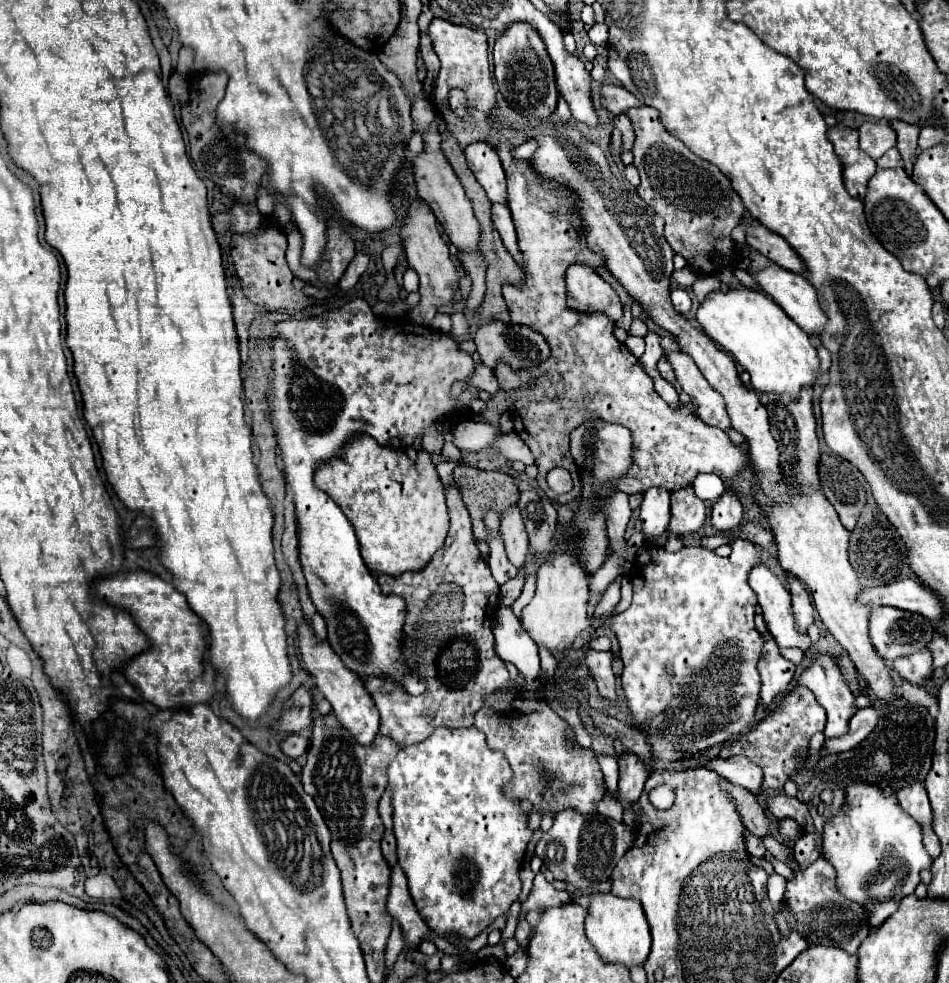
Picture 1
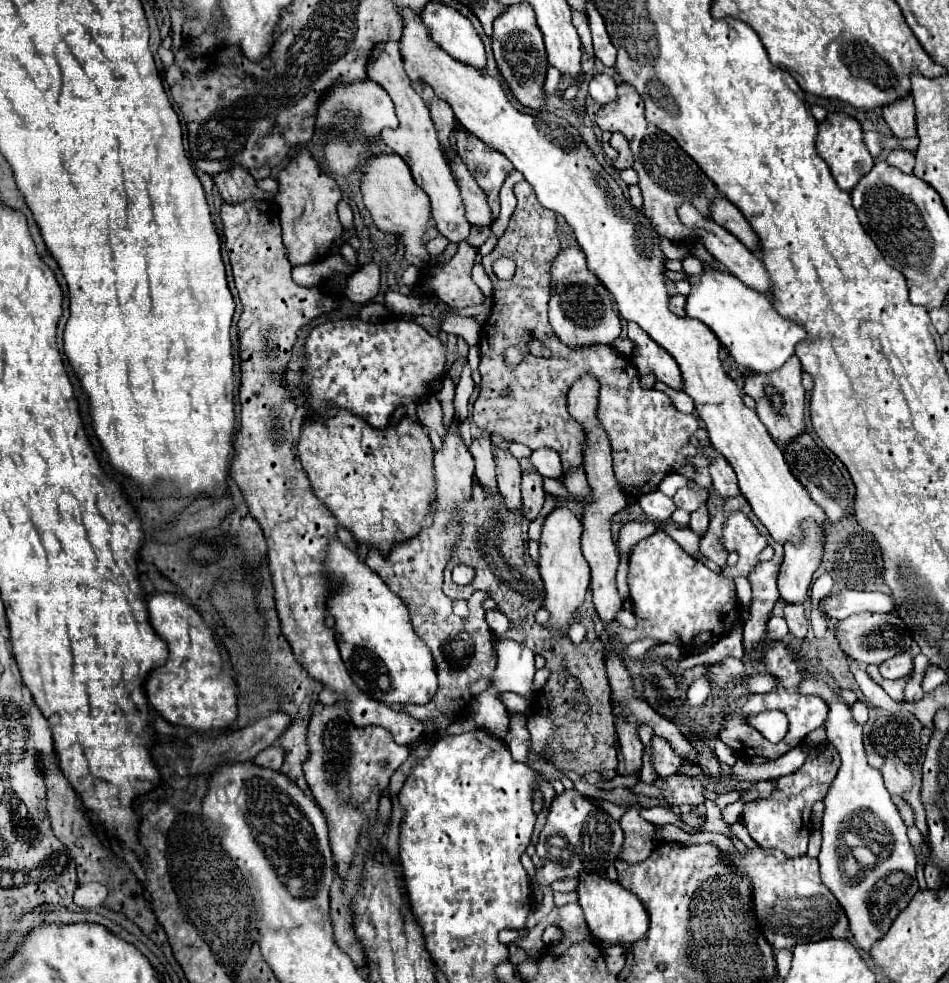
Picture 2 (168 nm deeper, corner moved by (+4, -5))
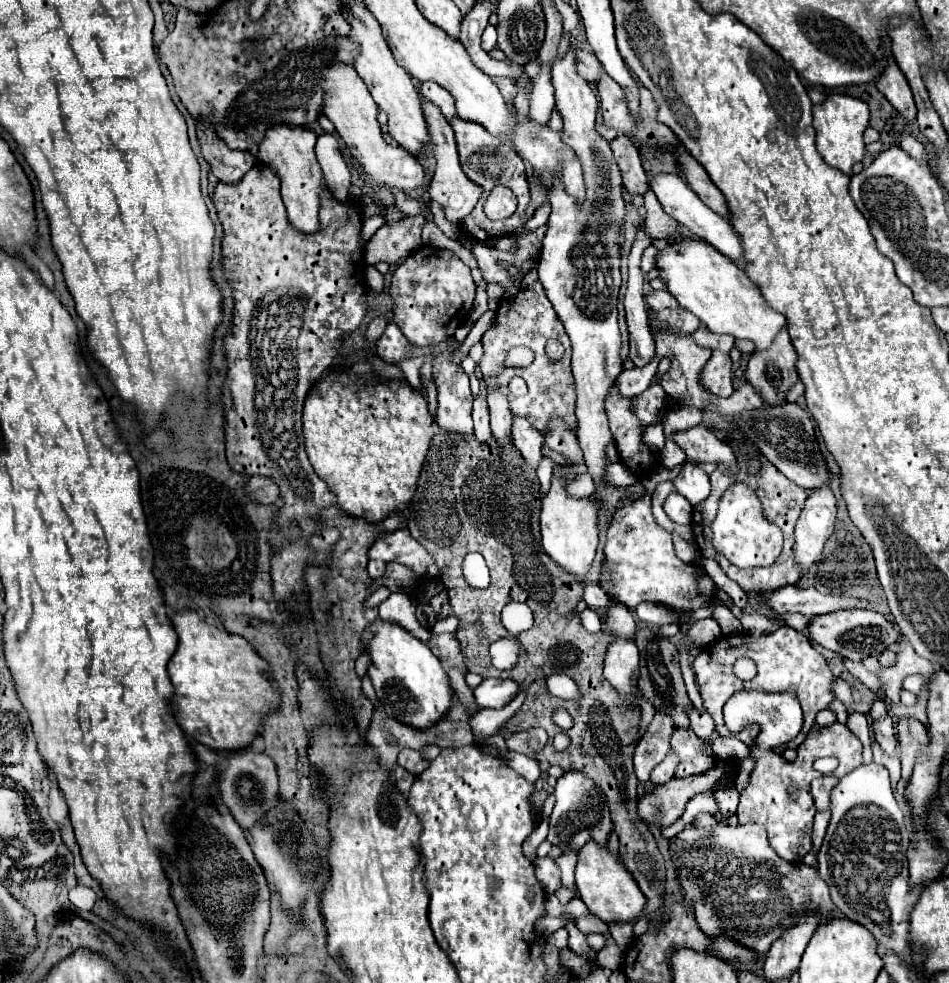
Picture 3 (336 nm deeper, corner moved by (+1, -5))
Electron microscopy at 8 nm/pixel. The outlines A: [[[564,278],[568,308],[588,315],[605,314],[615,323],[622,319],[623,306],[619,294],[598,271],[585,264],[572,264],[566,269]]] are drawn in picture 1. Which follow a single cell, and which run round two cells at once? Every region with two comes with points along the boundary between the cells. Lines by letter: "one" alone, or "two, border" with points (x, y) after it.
A: one

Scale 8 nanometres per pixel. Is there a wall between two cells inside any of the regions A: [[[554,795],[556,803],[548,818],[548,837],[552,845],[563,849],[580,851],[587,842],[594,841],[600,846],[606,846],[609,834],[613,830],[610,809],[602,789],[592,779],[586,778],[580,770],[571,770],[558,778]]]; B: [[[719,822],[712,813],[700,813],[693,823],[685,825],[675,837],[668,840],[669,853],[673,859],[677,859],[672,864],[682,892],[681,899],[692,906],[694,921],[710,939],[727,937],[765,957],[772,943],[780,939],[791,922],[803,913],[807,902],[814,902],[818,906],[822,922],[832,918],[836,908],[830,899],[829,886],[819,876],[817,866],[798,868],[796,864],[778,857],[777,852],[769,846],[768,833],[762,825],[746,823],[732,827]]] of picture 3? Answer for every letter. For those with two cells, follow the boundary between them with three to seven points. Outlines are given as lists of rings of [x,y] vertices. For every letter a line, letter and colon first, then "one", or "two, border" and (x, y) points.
A: one
B: one

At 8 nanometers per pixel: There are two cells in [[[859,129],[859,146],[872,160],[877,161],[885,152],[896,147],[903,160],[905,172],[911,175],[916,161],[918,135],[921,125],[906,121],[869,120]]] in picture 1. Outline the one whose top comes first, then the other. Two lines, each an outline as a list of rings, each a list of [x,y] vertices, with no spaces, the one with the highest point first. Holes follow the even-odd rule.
[[[869,120],[859,129],[859,146],[877,161],[897,144],[897,135],[888,121]]]
[[[890,121],[892,128],[897,135],[896,148],[903,160],[905,172],[911,175],[913,164],[916,161],[916,149],[918,148],[918,135],[920,134],[921,125],[909,124],[906,121]]]

